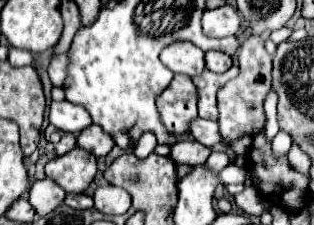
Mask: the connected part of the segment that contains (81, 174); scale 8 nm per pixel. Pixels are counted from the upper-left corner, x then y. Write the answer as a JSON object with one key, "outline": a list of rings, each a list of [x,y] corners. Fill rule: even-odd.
{"outline":[[[80,147],[46,163],[46,175],[66,193],[84,193],[96,175],[96,157]]]}

